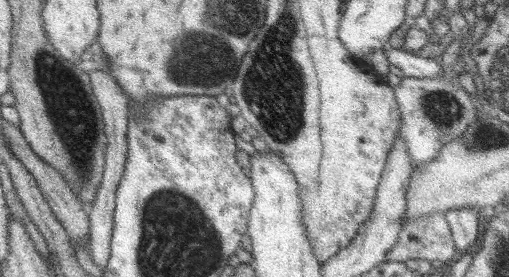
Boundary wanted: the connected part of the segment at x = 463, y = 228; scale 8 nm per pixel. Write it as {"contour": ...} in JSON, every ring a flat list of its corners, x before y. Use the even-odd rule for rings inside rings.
{"contour":[[459,209,446,212,445,219,447,219,459,254,471,247,475,239,477,239,477,235,479,235,479,214,483,213,473,209]]}

